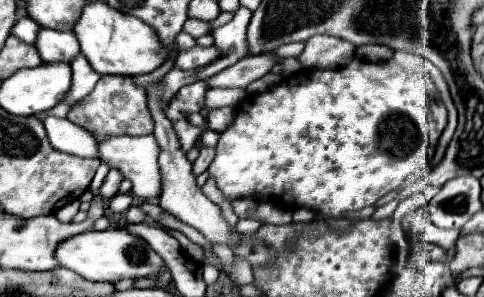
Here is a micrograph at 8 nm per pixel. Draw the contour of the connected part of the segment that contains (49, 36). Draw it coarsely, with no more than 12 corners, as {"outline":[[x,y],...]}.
{"outline":[[41,28],[35,48],[43,62],[71,62],[73,32]]}

